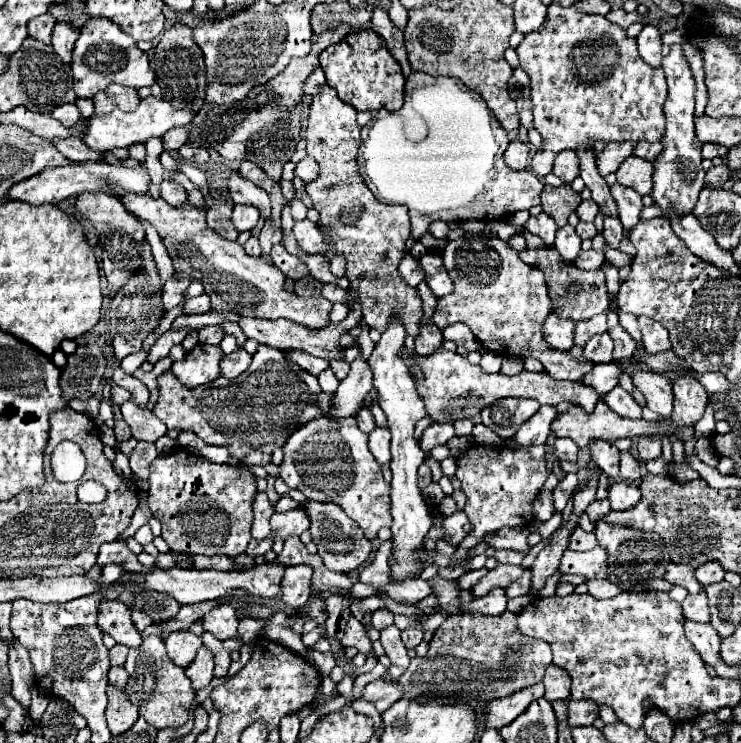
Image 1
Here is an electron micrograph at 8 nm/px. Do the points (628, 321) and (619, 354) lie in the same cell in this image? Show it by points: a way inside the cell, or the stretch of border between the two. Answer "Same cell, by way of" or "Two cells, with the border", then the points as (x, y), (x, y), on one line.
Two cells, with the border (619, 325), (622, 326), (632, 336), (632, 338), (634, 338), (634, 340), (636, 340), (637, 344)

